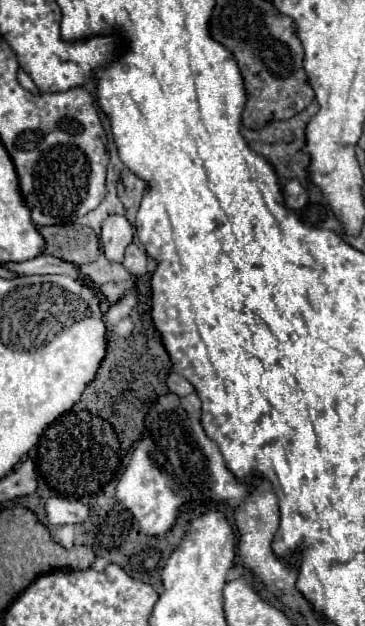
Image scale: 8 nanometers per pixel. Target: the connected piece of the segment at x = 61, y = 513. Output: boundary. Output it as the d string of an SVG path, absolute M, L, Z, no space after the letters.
M54 496L46 502L50 524L80 524L90 518L90 508L80 502L68 502L66 498Z

